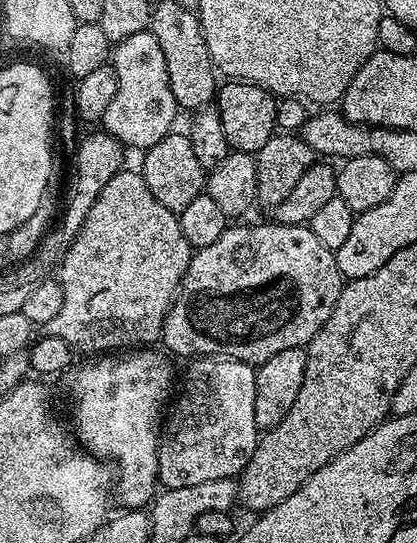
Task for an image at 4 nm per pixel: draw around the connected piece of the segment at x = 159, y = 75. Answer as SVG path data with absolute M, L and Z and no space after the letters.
M151 31L131 34L131 38L123 38L111 52L111 63L117 75L115 86L115 99L111 106L107 106L107 114L103 121L104 131L113 135L120 143L129 150L138 148L144 150L155 146L163 137L174 131L179 107L171 92L171 83L168 82L167 61L163 56L163 49L153 37Z

